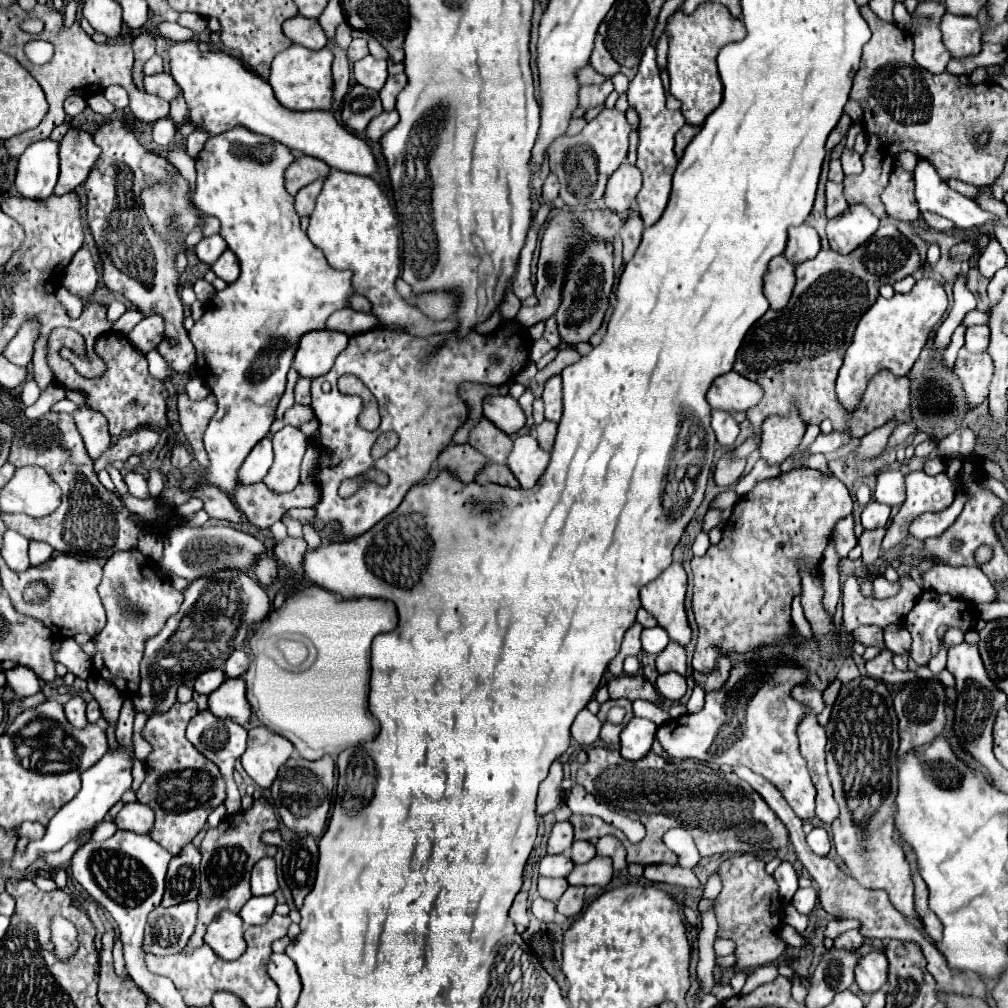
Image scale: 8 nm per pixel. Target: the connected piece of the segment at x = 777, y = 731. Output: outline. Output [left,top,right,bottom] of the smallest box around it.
[656,656,816,820]

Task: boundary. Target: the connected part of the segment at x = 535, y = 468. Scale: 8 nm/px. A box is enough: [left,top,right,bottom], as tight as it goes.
[508,434,550,488]

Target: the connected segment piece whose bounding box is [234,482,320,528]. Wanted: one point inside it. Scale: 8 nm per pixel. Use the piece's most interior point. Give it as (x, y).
(262, 507)

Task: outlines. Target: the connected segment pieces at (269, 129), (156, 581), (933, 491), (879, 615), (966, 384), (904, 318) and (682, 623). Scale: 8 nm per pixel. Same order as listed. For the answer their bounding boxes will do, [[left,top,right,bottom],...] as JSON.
[[170,40,378,176],[94,549,182,698],[882,472,954,552],[842,576,920,632],[954,346,994,412],[836,278,948,412],[640,562,690,646]]

